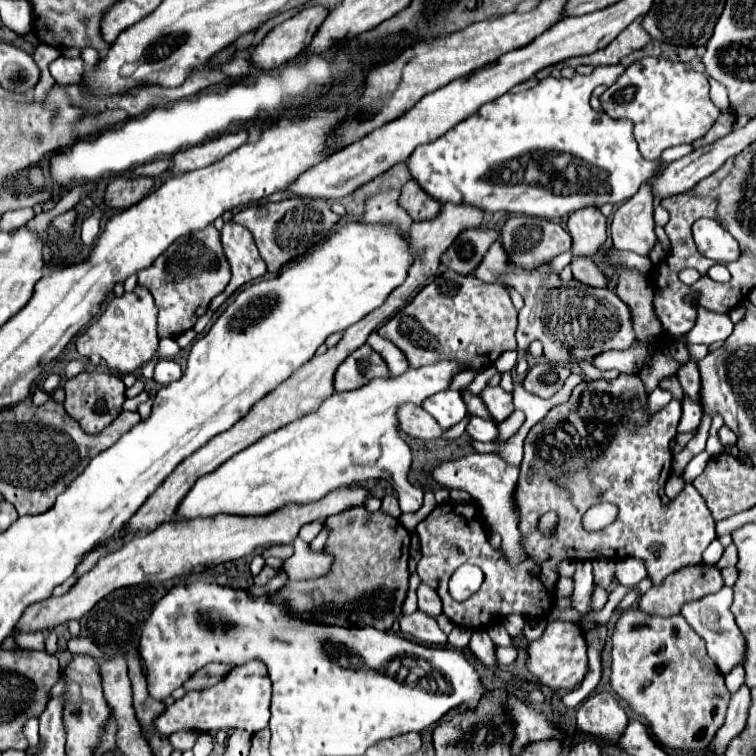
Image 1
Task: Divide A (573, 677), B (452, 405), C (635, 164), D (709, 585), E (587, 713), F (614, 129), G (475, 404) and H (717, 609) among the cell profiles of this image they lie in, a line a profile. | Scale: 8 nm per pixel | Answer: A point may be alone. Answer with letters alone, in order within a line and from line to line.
A
B
C F
D
E
G
H

